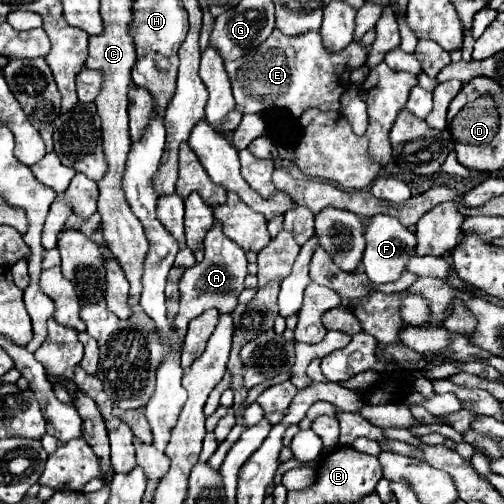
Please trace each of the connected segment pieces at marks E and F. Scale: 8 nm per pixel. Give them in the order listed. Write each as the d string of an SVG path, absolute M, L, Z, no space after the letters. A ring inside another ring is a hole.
M278 29L252 53L226 63L230 75L236 111L260 113L270 107L284 107L294 117L316 107L320 111L340 111L340 97L350 87L350 71L366 63L362 43L350 43L340 53L330 53L316 31L286 37Z
M374 215L372 219L366 221L366 251L364 251L364 259L362 259L362 267L364 273L368 275L368 279L376 285L380 283L394 283L400 279L400 275L406 271L408 259L414 257L416 253L416 235L402 227L400 221L396 221L396 217L390 215Z

